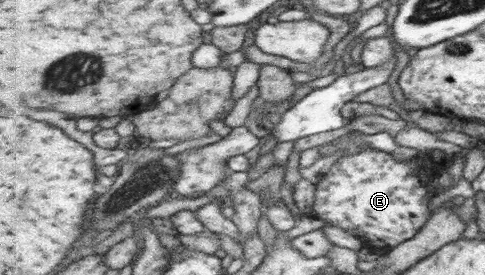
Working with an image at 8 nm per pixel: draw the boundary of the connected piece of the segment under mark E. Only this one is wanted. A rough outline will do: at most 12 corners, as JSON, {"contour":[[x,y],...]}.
{"contour":[[364,147],[315,185],[311,215],[378,254],[431,217],[453,160]]}

